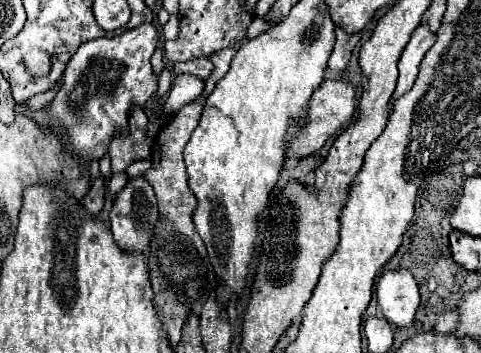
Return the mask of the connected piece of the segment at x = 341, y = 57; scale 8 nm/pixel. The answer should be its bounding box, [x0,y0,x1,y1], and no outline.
[329,26,361,72]

